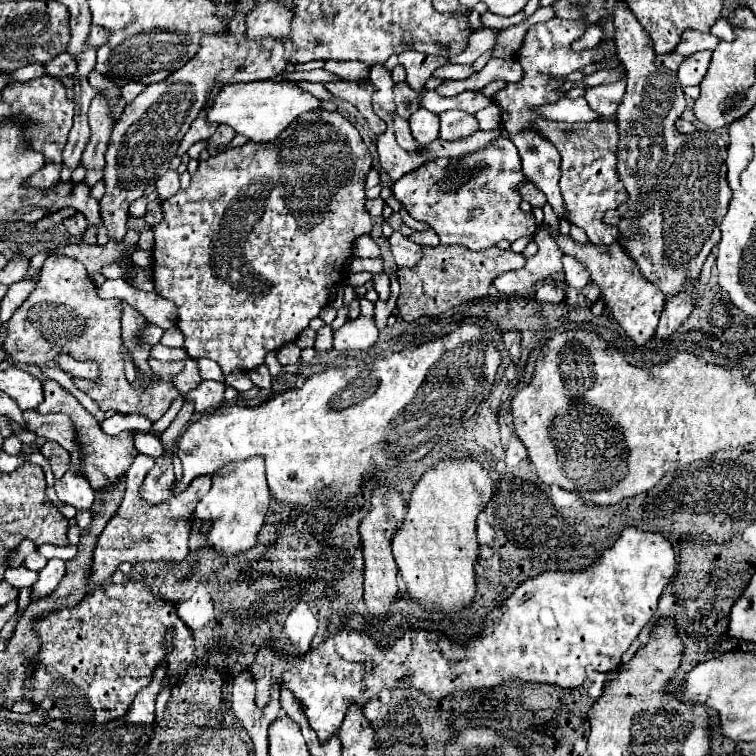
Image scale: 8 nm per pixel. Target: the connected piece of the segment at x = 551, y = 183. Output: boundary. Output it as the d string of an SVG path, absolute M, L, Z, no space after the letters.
M534 128L510 134L510 140L520 152L524 176L545 194L557 216L558 211L566 211L559 187L560 154L554 144Z

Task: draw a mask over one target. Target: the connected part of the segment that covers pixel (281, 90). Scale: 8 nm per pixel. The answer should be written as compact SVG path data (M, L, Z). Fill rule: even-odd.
M264 80L248 84L222 86L210 108L206 110L206 122L210 124L228 124L236 134L246 136L252 142L272 142L276 136L300 114L320 108L320 100L302 88L290 88L286 82Z

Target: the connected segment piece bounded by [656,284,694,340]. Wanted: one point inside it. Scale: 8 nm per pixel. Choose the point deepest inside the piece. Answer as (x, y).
(678, 308)

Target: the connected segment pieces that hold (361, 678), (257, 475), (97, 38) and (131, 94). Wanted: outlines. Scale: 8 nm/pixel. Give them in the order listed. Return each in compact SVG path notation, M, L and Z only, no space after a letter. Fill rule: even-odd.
M632 526L624 528L612 548L600 556L600 560L582 572L544 572L536 578L522 582L510 598L506 598L494 612L488 614L480 636L472 638L470 644L456 644L454 640L424 632L406 630L400 640L392 640L390 648L382 650L372 638L360 630L342 630L320 644L316 650L304 656L280 656L270 646L262 646L256 654L252 676L256 684L256 704L264 708L270 702L270 688L274 684L286 684L302 706L310 728L318 734L320 742L338 736L338 728L350 706L364 708L372 698L386 690L416 688L430 700L442 700L454 692L470 690L492 690L510 682L524 684L552 684L564 690L578 688L590 672L610 672L620 664L622 654L638 638L642 628L658 612L658 598L664 586L676 572L674 550L662 534L642 532Z
M252 458L238 462L228 468L224 476L216 476L212 480L212 490L198 502L196 506L196 522L190 534L190 550L198 550L204 546L212 546L218 550L218 554L232 558L244 550L250 550L258 542L260 528L264 524L270 492L266 486L266 474L264 474L264 460ZM204 524L210 524L208 532L202 532Z
M96 26L90 28L90 44L92 44L94 48L106 44L106 38L108 38L108 36L110 36L110 32L104 32L102 28L96 28Z
M128 82L124 88L122 88L122 98L130 104L140 92L144 90L144 84L138 84L138 82Z

